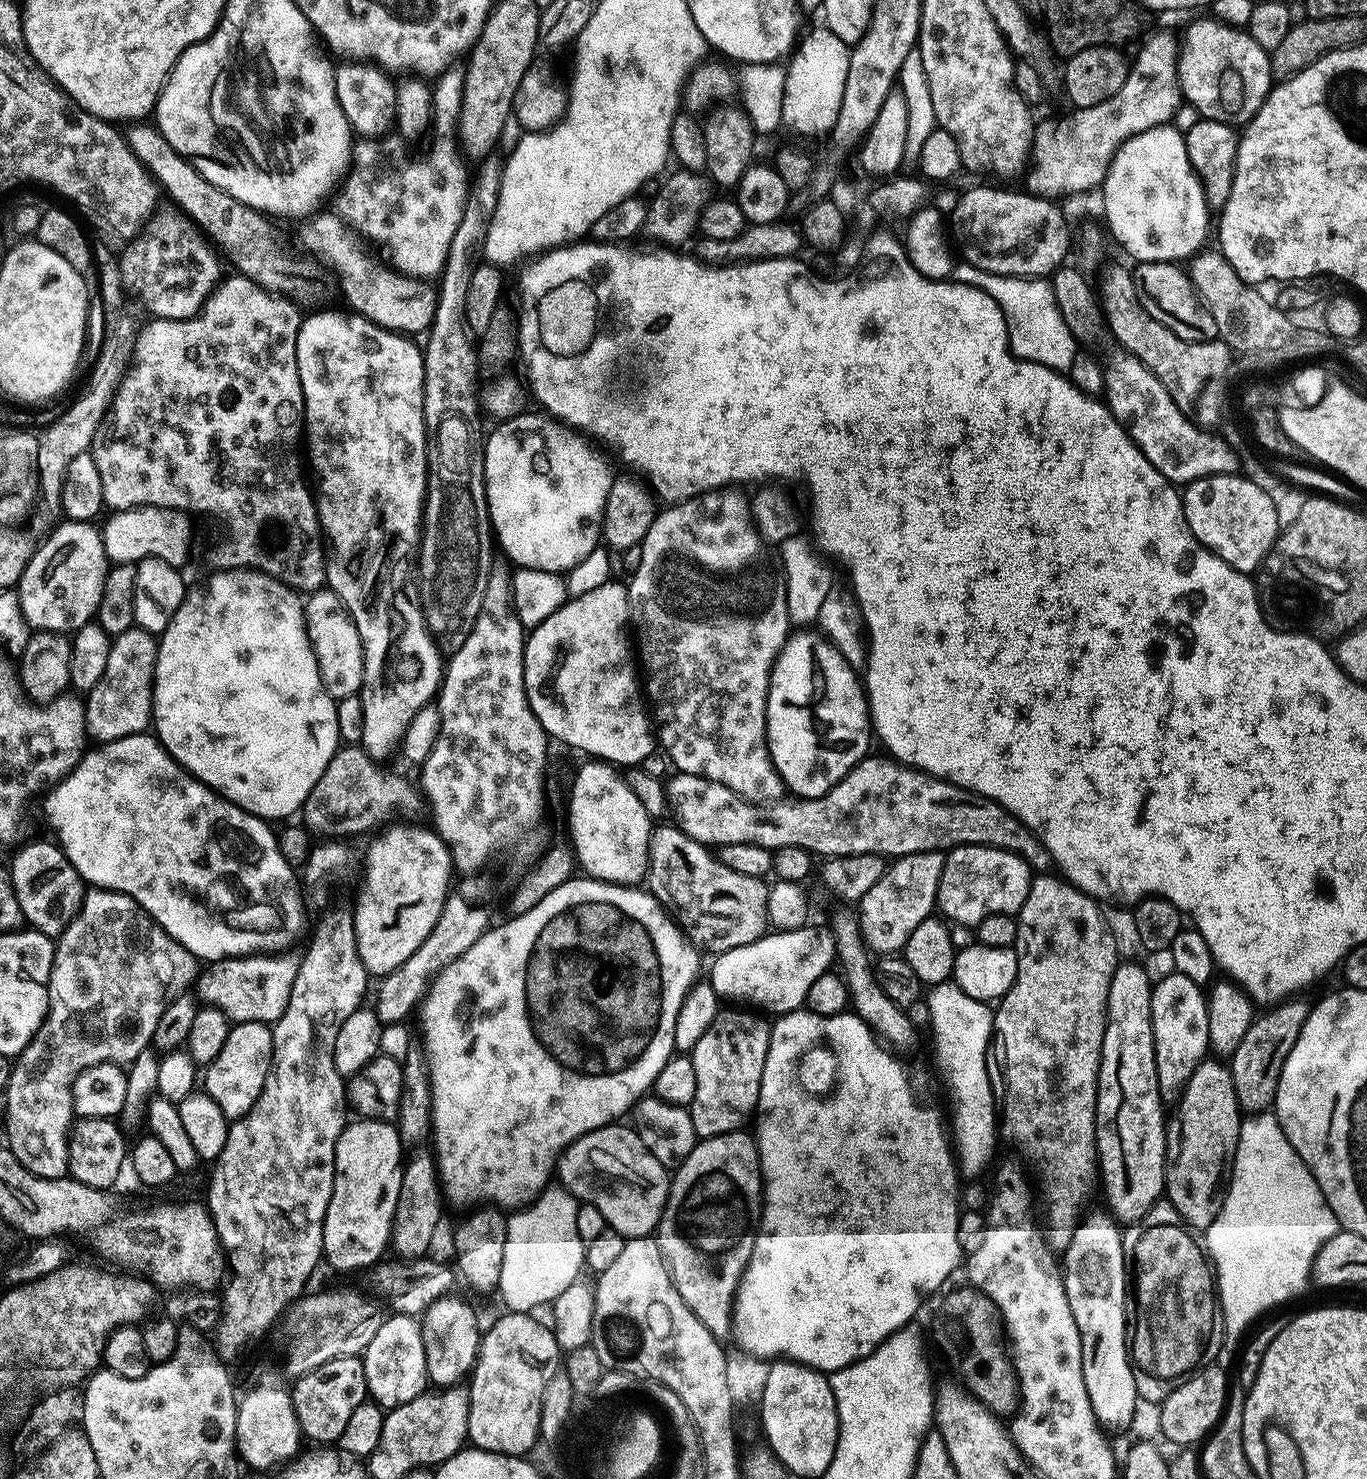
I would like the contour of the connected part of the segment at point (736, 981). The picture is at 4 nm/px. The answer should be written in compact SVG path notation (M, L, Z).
M805 926L796 929L794 932L773 931L771 934L765 934L759 940L750 942L746 946L738 946L734 950L719 953L713 959L716 961L712 964L710 983L716 995L725 1001L740 1002L736 1000L745 1000L748 1003L745 1005L756 1010L763 1010L765 1013L783 1014L794 1012L805 1007L810 986L814 986L814 982L818 982L818 978L822 978L822 974L833 967L832 960L834 964L836 959L835 938L827 927L816 929Z

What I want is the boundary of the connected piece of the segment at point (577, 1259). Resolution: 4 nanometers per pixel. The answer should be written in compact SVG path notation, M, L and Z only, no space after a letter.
M545 1187L534 1200L508 1216L498 1292L511 1312L531 1313L542 1304L549 1305L566 1290L566 1286L581 1279L585 1267L586 1245L578 1238L578 1201L563 1187L552 1187Z

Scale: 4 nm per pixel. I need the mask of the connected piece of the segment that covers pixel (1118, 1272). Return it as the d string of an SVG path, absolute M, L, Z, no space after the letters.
M1104 1212L1090 1213L1071 1229L1066 1240L1068 1249L1064 1256L1062 1252L1062 1275L1066 1298L1082 1342L1086 1394L1090 1394L1090 1406L1097 1421L1111 1430L1124 1428L1135 1418L1138 1393L1130 1363L1130 1336L1127 1331L1124 1333L1126 1245L1121 1229L1116 1229L1113 1217Z

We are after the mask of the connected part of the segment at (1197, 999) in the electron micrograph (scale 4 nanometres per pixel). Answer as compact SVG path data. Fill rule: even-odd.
M1169 971L1169 976L1157 979L1152 985L1152 1033L1154 1034L1154 1062L1158 1074L1160 1098L1172 1102L1183 1092L1190 1074L1209 1055L1208 1001L1206 992L1184 973Z

